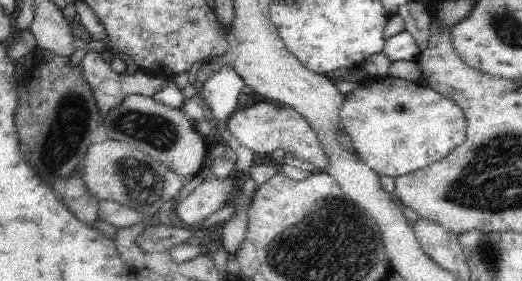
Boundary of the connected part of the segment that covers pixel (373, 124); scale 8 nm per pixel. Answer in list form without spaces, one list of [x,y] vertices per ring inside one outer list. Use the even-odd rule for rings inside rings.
[[[383,78],[377,80],[377,86],[379,88],[373,84],[359,84],[359,88],[357,85],[350,95],[345,95],[340,108],[340,121],[359,158],[381,177],[395,178],[429,166],[443,160],[452,148],[463,142],[466,122],[462,110],[455,103],[437,95],[423,83]]]

